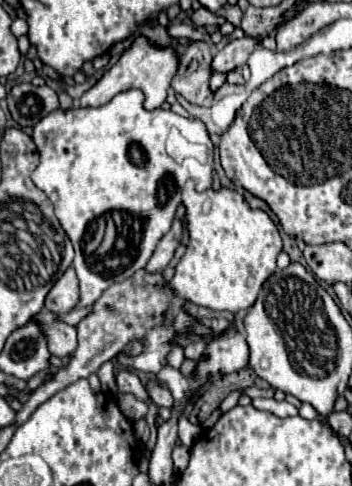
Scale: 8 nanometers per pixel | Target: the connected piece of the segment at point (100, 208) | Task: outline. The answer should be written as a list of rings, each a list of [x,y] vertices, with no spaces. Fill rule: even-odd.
[[[130,89],[126,93],[120,93],[118,97],[114,97],[110,103],[102,105],[102,107],[90,107],[90,109],[70,109],[68,113],[60,111],[58,113],[50,113],[50,117],[46,117],[46,121],[38,121],[38,125],[34,125],[34,133],[32,133],[32,139],[34,143],[38,145],[38,151],[40,151],[40,163],[36,167],[36,171],[32,173],[32,179],[34,179],[34,185],[38,189],[42,189],[48,199],[54,203],[54,209],[56,209],[56,217],[62,225],[62,229],[66,231],[66,235],[70,237],[72,245],[74,245],[74,263],[72,267],[76,269],[76,275],[80,279],[80,293],[82,293],[82,301],[78,307],[82,305],[92,305],[110,285],[114,283],[122,283],[126,279],[130,279],[136,271],[144,269],[144,265],[148,263],[150,255],[154,253],[158,241],[170,231],[170,225],[174,221],[174,213],[176,213],[176,207],[180,205],[180,199],[182,199],[182,187],[188,179],[194,179],[196,181],[196,191],[206,191],[208,187],[212,187],[212,141],[208,137],[208,133],[170,133],[174,125],[178,125],[180,121],[180,115],[172,113],[172,111],[164,111],[164,109],[154,109],[154,111],[146,111],[142,107],[142,91],[138,89]],[[130,145],[140,145],[142,149],[142,155],[144,155],[144,165],[136,165],[132,159],[130,159]]]

